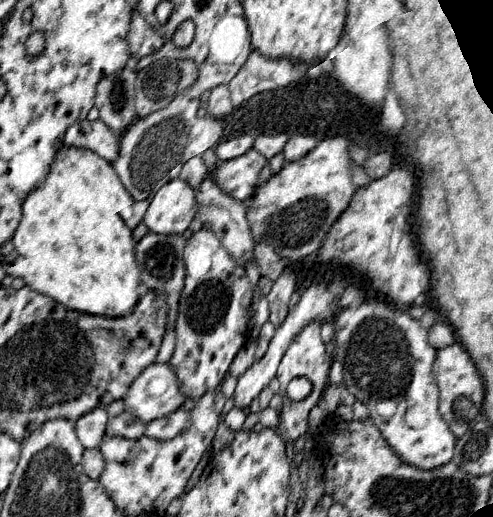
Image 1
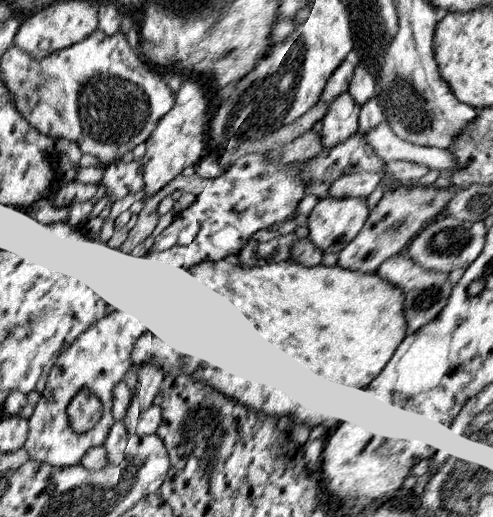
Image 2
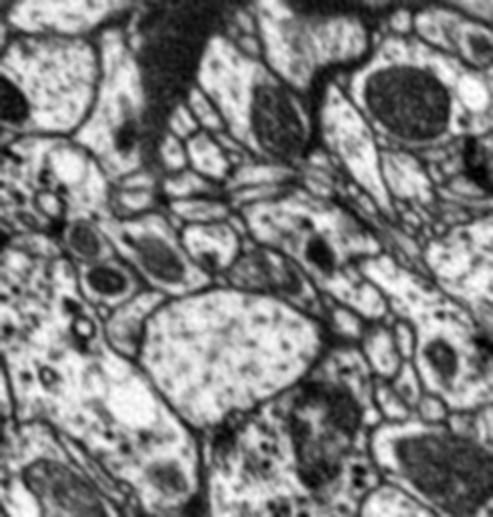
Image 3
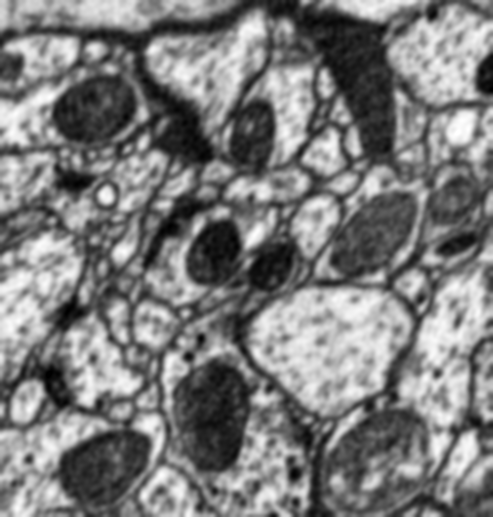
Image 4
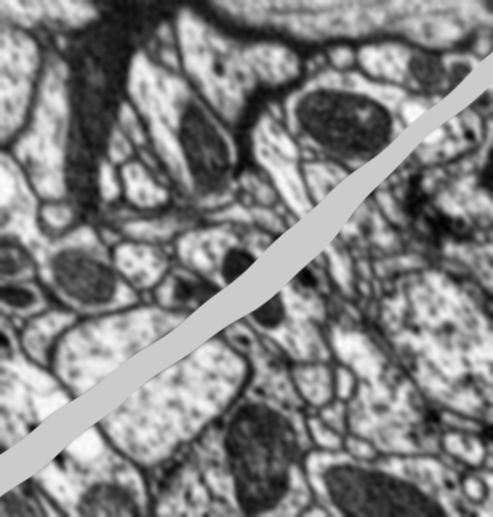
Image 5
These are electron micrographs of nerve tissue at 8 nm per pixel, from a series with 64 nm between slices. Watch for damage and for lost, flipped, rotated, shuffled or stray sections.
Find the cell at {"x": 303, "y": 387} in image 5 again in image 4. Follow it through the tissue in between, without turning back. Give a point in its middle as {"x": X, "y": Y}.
{"x": 155, "y": 322}

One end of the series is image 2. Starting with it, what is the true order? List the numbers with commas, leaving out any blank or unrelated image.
2, 3, 5, 1, 4

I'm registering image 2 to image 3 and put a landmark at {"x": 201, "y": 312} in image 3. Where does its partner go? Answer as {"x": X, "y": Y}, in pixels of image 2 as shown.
{"x": 344, "y": 293}

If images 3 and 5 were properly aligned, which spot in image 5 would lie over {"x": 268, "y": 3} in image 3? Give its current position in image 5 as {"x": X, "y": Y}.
{"x": 189, "y": 4}

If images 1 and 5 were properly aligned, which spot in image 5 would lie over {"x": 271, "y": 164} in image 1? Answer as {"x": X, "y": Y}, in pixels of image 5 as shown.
{"x": 141, "y": 162}

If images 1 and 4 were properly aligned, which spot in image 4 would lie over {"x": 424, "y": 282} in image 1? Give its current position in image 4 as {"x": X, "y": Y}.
{"x": 157, "y": 29}

